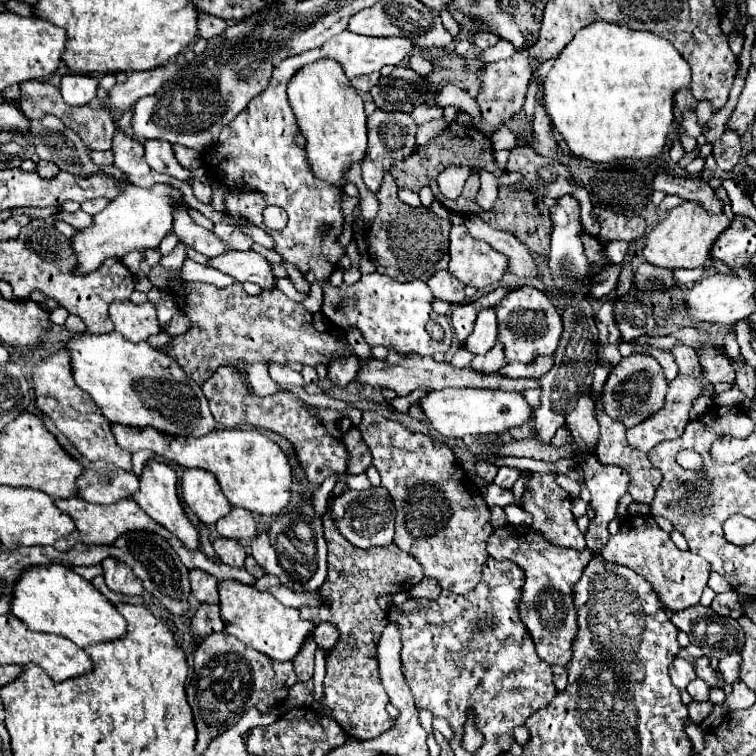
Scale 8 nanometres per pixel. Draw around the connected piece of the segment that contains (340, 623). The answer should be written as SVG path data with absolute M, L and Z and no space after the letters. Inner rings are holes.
M327 508L323 514L325 538L329 546L329 574L321 586L321 596L325 600L319 608L301 608L301 618L321 624L323 620L335 624L341 632L341 638L327 658L327 674L323 680L323 700L311 704L315 714L327 714L335 718L341 728L357 740L371 740L383 734L393 726L385 710L385 690L379 680L377 670L377 642L381 638L383 626L387 626L387 614L377 606L377 596L395 594L399 588L411 588L415 582L423 580L423 568L395 544L383 548L357 548L347 542L335 522L333 514Z

